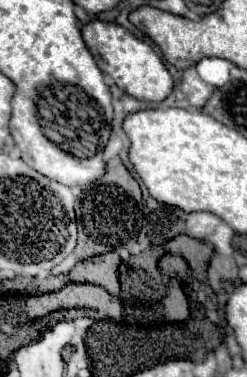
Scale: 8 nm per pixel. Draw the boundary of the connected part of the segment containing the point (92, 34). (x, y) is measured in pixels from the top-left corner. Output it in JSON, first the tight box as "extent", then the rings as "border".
{"extent":[81,19,173,101],"border":[[[93,19],[83,25],[81,29],[83,41],[93,53],[99,69],[107,73],[119,89],[129,93],[135,99],[145,99],[145,101],[163,101],[171,89],[173,89],[173,79],[163,65],[161,57],[141,39],[137,39],[129,29],[113,23],[113,21],[99,21]]]}

